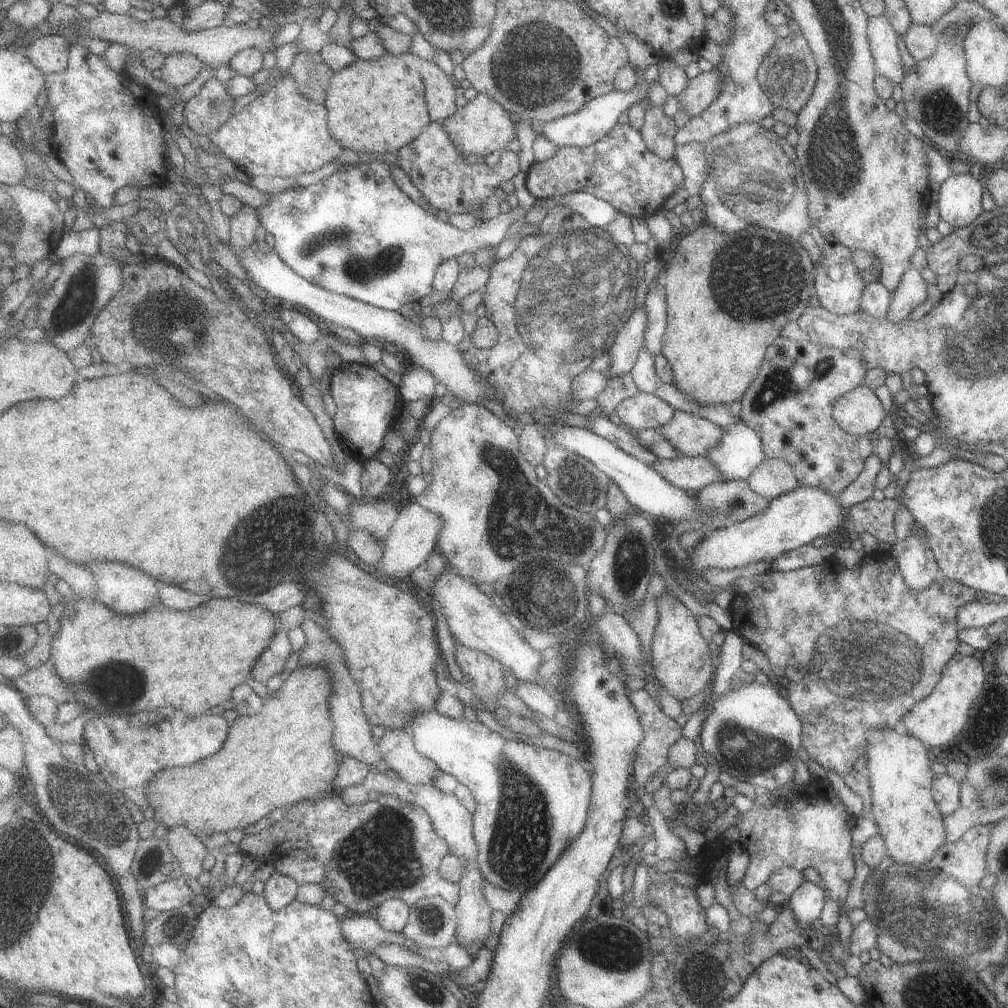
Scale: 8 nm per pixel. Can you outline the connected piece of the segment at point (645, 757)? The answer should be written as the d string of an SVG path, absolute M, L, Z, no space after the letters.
M644 689L627 692L627 698L634 706L635 712L638 714L639 724L642 726L643 739L641 744L635 750L635 758L633 758L633 772L634 785L639 787L648 787L647 778L654 775L658 768L661 768L667 762L667 754L669 746L674 744L682 736L682 728L680 728L674 719L667 718L660 710L657 702L650 697Z

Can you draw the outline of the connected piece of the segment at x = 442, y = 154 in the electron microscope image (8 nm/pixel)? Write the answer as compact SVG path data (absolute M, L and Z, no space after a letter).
M432 121L423 130L423 134L411 145L405 146L397 153L397 165L413 180L413 184L427 196L427 200L437 209L445 211L449 216L453 214L473 213L475 208L484 208L485 200L495 194L495 189L507 181L521 181L521 166L519 166L519 154L512 150L505 150L501 153L500 161L489 167L482 161L469 159L455 146L455 140L451 138L449 130L445 130L445 121Z

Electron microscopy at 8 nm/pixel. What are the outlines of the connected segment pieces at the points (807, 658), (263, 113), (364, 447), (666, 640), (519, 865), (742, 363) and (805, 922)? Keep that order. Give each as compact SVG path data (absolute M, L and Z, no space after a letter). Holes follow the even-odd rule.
M875 550L869 554L862 554L860 564L854 566L853 569L842 567L832 555L825 558L821 564L815 564L796 570L786 572L767 571L763 574L750 576L750 581L754 584L754 588L747 594L737 593L730 603L730 616L732 620L732 630L747 644L751 644L754 648L761 650L765 654L765 658L769 660L771 667L793 667L799 668L803 674L803 680L791 682L784 689L784 695L790 706L794 708L795 714L802 722L803 732L801 732L801 745L805 749L809 758L819 764L825 770L835 771L839 777L844 777L853 769L853 762L857 758L863 757L867 750L867 730L877 730L877 728L885 728L885 730L900 729L901 718L915 702L923 700L935 688L935 684L941 678L941 670L947 664L949 658L956 654L958 647L957 630L958 626L955 620L955 612L959 606L963 606L967 602L980 601L983 594L971 588L965 587L963 584L951 581L950 579L940 579L931 582L929 586L925 586L924 590L911 590L903 581L903 576L899 573L897 564L893 557L886 552ZM766 579L774 582L774 589L763 590L761 584Z
M285 73L281 82L255 97L241 112L234 114L219 132L209 137L210 141L223 152L224 157L229 158L238 168L251 172L253 177L290 178L315 172L321 166L334 162L335 158L346 149L330 133L328 110L325 104L305 98L301 92L297 92L297 86L293 82L297 80L291 74Z
M347 362L332 372L332 398L338 407L334 416L334 428L340 446L353 459L365 462L379 456L387 429L392 429L402 417L405 398L400 388L391 384L383 374L365 364Z
M664 591L657 596L655 607L658 620L651 642L653 676L663 684L667 694L681 702L711 685L715 672L711 664L711 653L707 642L701 637L696 618L671 592Z
M437 709L435 710L419 710L413 718L411 724L407 724L403 729L413 738L415 738L415 744L419 748L419 752L423 752L427 758L435 760L440 768L449 775L455 777L459 783L465 785L472 793L474 800L476 801L476 811L474 812L475 822L475 839L479 844L479 868L485 876L485 879L491 884L508 892L517 894L519 898L522 898L527 894L527 890L531 890L533 886L537 886L538 882L541 882L541 878L555 866L555 862L558 862L559 858L563 858L561 854L567 850L567 846L579 838L579 834L583 830L583 826L586 825L587 814L589 813L590 800L591 800L591 776L588 772L581 768L579 760L573 758L573 756L567 756L563 752L557 752L557 750L549 750L549 748L542 748L539 746L532 746L531 744L521 743L519 741L507 740L503 738L499 732L495 732L482 724L480 721L471 722L471 720L453 720L445 714L441 714Z
M708 224L689 230L676 243L676 247L670 253L671 260L669 260L669 264L665 265L665 274L660 279L666 300L666 326L661 338L660 354L671 366L671 372L673 372L672 386L681 390L689 400L693 400L699 406L715 406L715 404L729 406L733 401L740 400L747 390L747 386L755 380L767 346L775 340L787 322L795 321L801 316L805 306L809 305L809 298L814 294L814 277L816 274L814 265L809 258L809 252L805 252L805 248L795 242L796 239L787 238L783 234L775 234L769 230L761 230L762 227L745 226L744 228L745 230L735 232L735 234L727 232L723 234Z
M804 881L790 895L790 908L799 926L807 928L819 921L825 900L823 890L811 882Z

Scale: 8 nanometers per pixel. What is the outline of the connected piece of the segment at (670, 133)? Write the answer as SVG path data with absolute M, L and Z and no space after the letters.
M646 105L643 125L639 131L647 150L662 160L673 159L676 127L673 118L663 114L661 106Z

